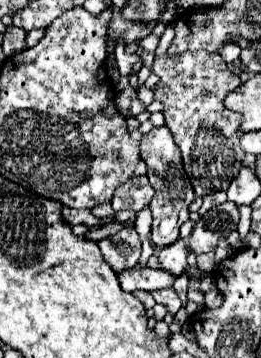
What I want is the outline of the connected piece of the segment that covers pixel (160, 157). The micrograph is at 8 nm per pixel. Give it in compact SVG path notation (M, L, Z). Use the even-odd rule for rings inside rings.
M167 126L153 128L151 132L143 134L141 138L141 158L147 164L147 178L155 190L155 196L149 204L153 214L153 226L151 226L151 242L159 248L173 244L179 238L181 224L189 218L189 204L195 200L193 186L189 176L183 170L181 150L177 150L177 144L173 142L173 134Z

